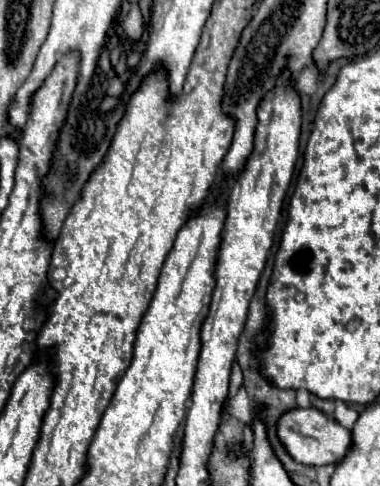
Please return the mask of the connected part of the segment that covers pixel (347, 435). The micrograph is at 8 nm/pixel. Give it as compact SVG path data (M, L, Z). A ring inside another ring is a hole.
M293 409L289 413L285 413L279 421L279 429L277 429L279 439L283 441L285 449L289 451L289 455L305 465L335 465L341 463L351 447L351 431L345 429L341 423L337 423L333 417L321 413L319 409Z

